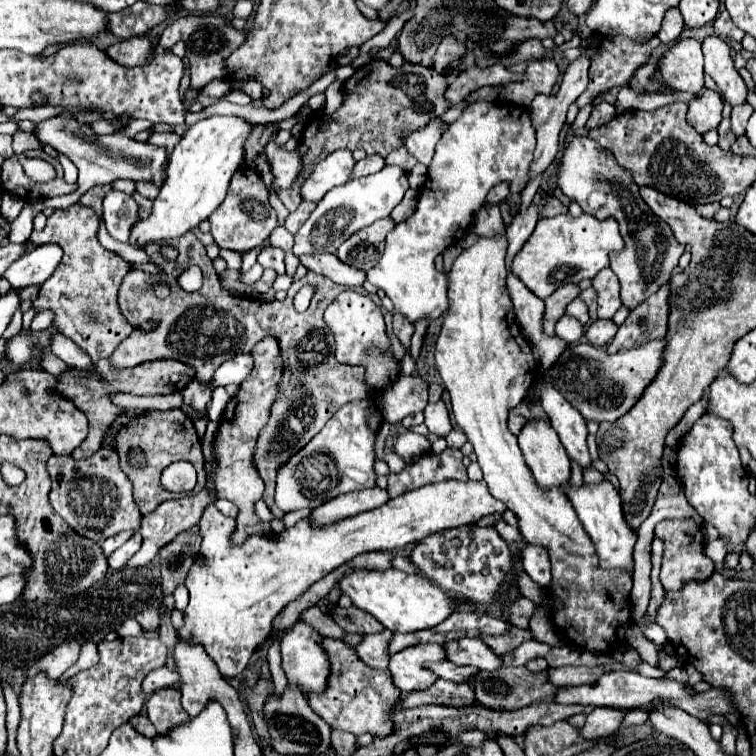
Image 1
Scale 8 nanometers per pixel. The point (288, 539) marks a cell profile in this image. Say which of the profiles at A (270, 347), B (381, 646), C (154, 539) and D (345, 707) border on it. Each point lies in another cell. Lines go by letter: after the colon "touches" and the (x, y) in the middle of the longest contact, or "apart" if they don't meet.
A: touches (246, 539)
B: apart
C: touches (203, 510)
D: apart

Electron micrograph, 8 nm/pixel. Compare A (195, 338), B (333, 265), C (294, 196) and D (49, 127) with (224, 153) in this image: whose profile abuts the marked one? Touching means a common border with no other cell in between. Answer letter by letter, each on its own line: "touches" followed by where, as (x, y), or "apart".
A: touches (167, 239)
B: apart
C: apart
D: touches (165, 172)

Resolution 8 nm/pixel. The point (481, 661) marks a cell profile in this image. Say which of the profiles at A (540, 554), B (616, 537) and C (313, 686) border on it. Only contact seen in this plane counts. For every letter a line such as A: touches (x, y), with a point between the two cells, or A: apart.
A: apart
B: apart
C: apart

